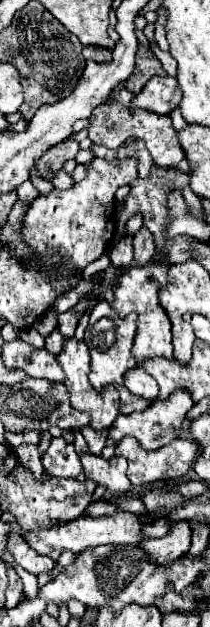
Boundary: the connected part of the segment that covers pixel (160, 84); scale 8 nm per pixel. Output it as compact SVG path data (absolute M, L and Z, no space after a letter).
M164 75L154 77L146 83L146 87L132 99L130 111L146 109L158 115L170 115L182 101L182 89L178 87L176 77Z

